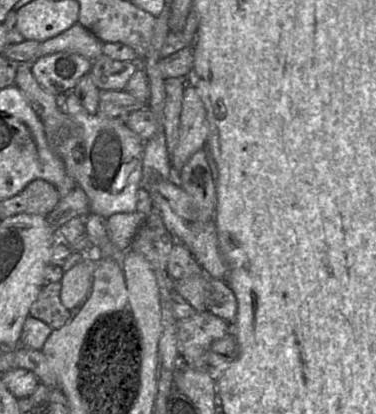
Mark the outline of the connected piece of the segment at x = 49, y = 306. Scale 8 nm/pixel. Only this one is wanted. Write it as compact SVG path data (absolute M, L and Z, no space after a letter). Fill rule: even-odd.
M61 281L43 286L30 308L30 315L45 322L52 330L59 329L73 318L61 302Z

